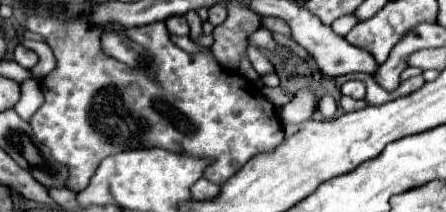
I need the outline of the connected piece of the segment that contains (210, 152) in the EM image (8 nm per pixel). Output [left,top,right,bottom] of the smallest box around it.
[26,16,284,192]

